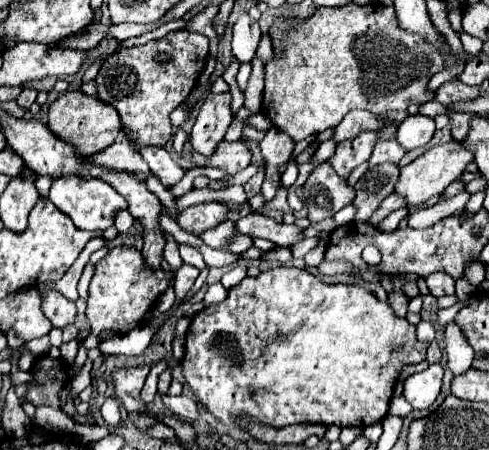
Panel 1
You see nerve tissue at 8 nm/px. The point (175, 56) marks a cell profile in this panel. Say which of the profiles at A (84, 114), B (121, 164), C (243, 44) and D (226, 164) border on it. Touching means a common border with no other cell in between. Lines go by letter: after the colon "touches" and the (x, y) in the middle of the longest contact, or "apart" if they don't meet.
A: touches (114, 109)
B: touches (130, 143)
C: apart
D: apart

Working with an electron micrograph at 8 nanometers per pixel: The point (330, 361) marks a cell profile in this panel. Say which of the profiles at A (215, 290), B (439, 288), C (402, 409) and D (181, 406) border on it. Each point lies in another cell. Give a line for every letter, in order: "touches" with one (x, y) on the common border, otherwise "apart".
A: touches (220, 302)
B: apart
C: touches (388, 406)
D: touches (196, 401)

